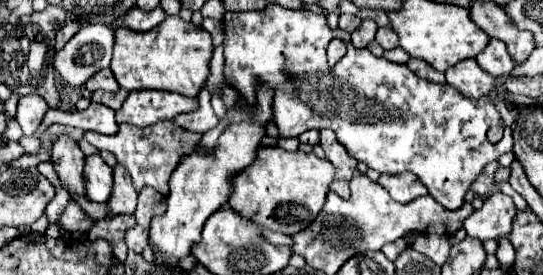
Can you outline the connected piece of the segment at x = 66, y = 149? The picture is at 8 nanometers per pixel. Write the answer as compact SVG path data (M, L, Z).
M60 135L58 141L52 145L52 165L70 197L86 197L86 183L82 181L84 153L68 135Z

